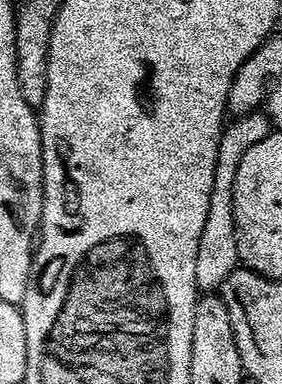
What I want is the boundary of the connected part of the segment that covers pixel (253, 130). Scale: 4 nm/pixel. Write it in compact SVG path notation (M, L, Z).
M266 112L248 113L224 124L217 151L217 167L213 175L213 195L209 195L209 215L205 215L205 227L201 227L201 243L197 243L197 286L203 291L218 290L220 283L240 264L237 255L237 235L233 215L233 179L237 179L237 167L241 167L241 155L263 137L263 120Z

